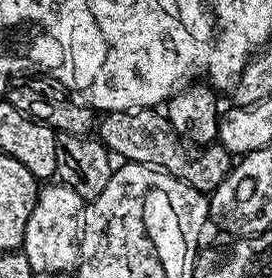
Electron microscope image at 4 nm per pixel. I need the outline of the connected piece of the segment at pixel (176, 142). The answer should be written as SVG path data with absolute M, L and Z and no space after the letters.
M156 109L110 111L101 114L98 119L98 138L113 156L121 155L121 160L130 163L162 167L175 179L186 181L194 189L205 193L215 191L217 185L233 170L234 159L227 149L219 145L199 147L181 139L169 125L167 114Z

